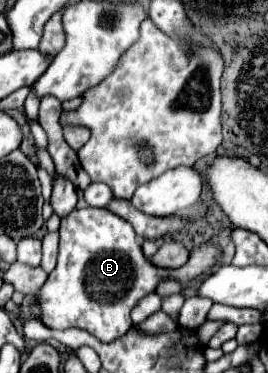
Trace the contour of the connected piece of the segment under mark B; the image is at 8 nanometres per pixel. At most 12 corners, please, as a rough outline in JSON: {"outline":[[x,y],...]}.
{"outline":[[91,183],[61,219],[57,267],[35,295],[49,329],[105,343],[163,275],[187,281],[219,257],[181,269],[143,257],[131,223]]}

